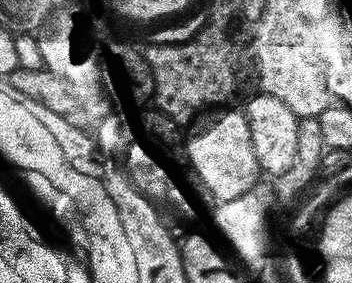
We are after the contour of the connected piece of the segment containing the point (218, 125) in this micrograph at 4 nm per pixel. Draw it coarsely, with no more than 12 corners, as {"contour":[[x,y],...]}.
{"contour":[[225,108],[188,145],[217,202],[257,188],[250,123]]}

